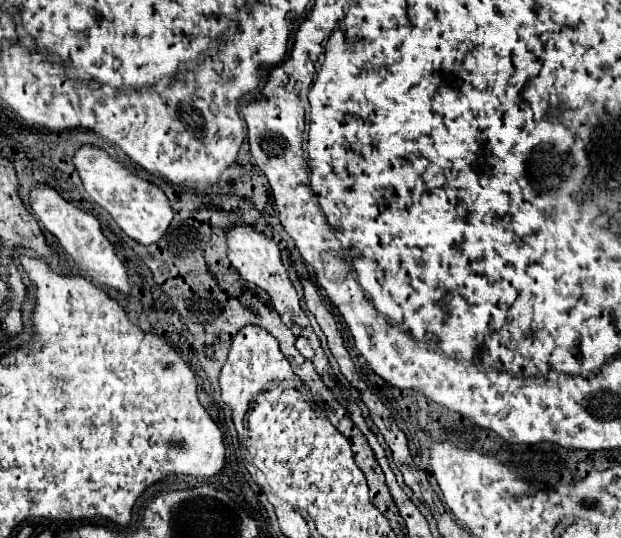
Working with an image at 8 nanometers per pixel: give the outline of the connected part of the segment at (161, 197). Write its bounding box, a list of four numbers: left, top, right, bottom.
[72,143,172,245]

